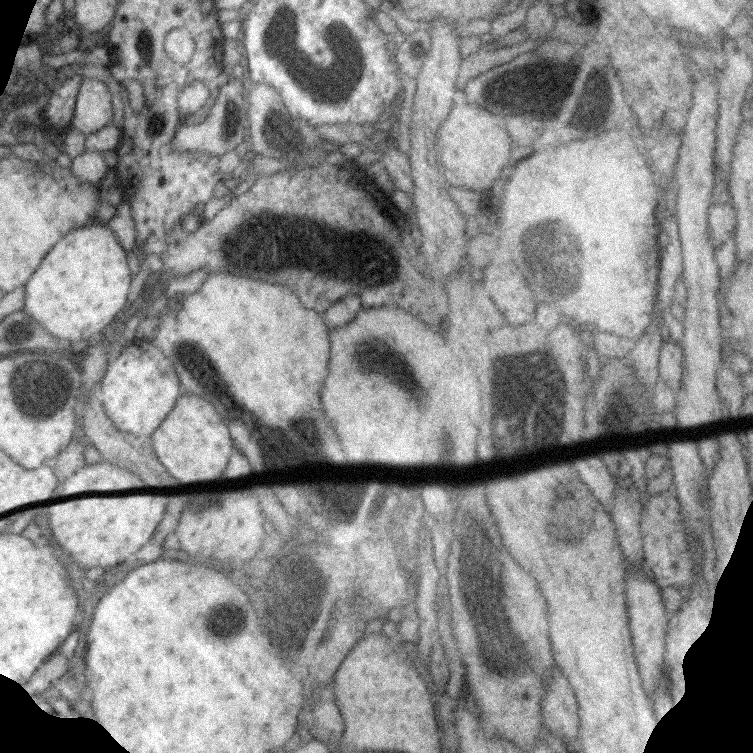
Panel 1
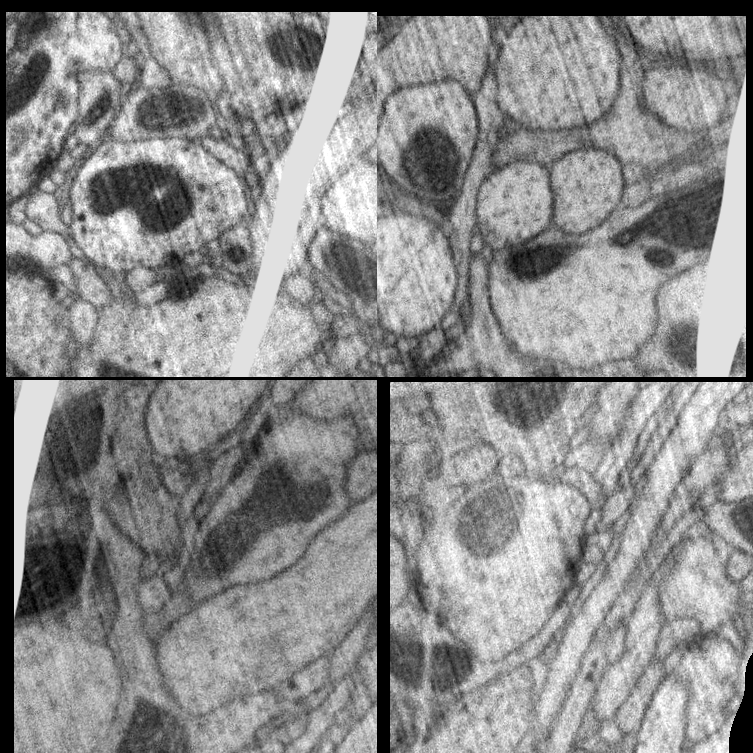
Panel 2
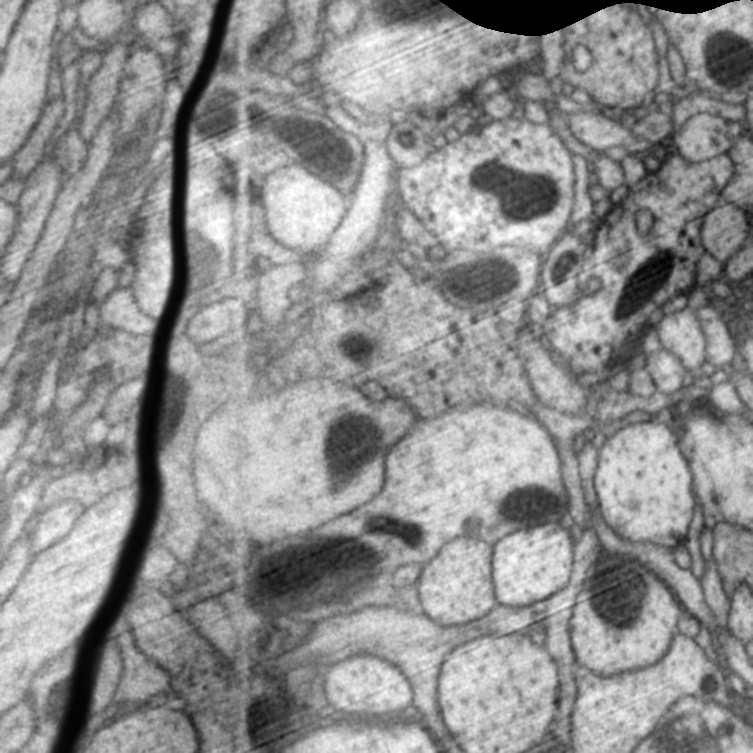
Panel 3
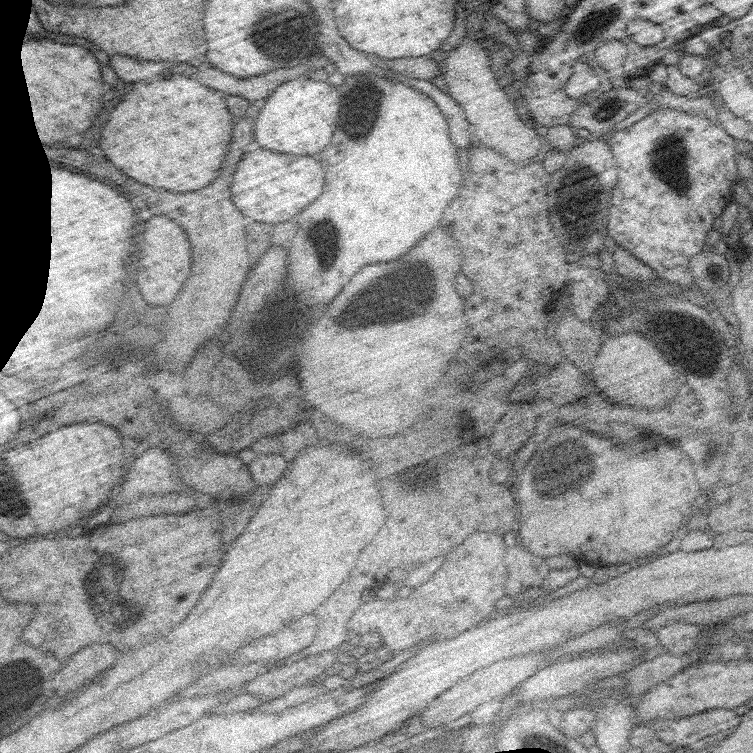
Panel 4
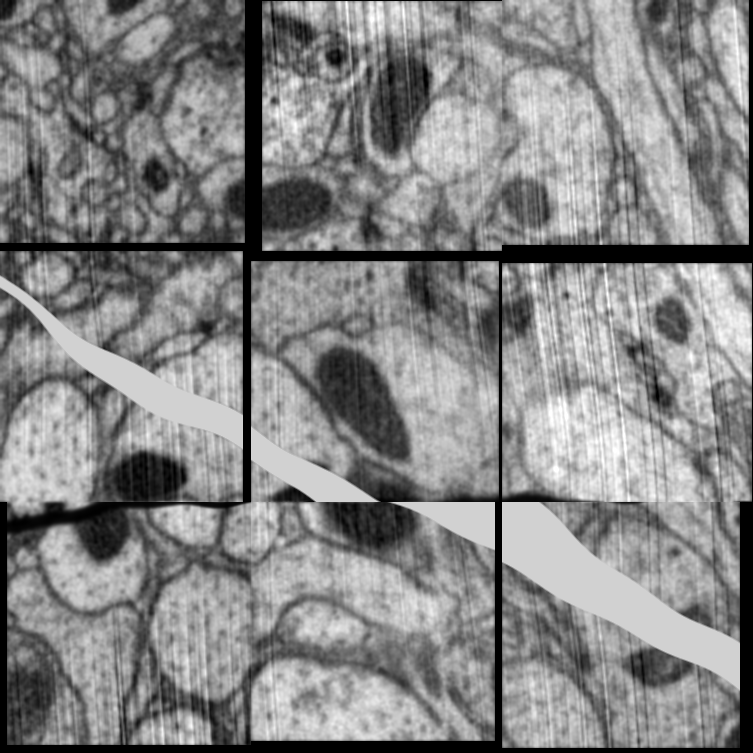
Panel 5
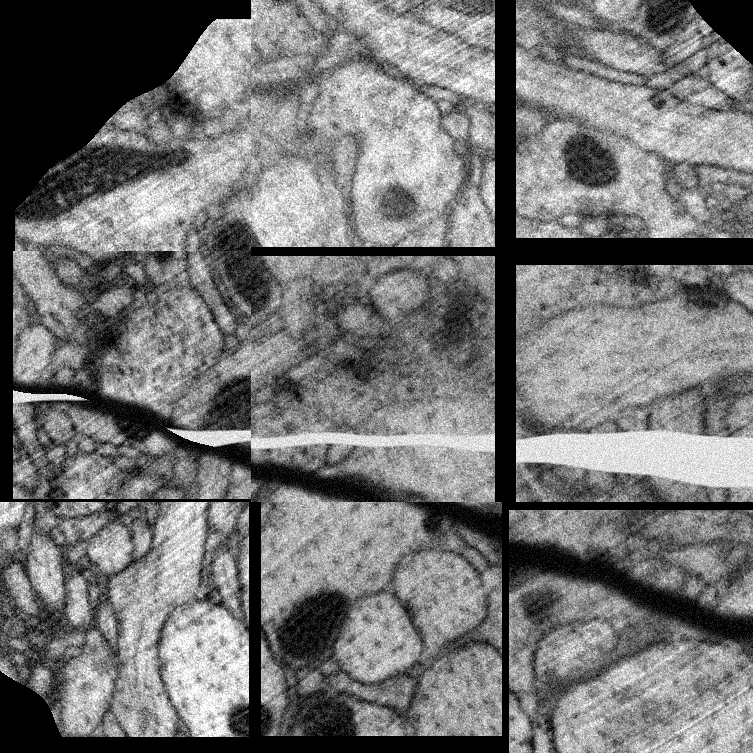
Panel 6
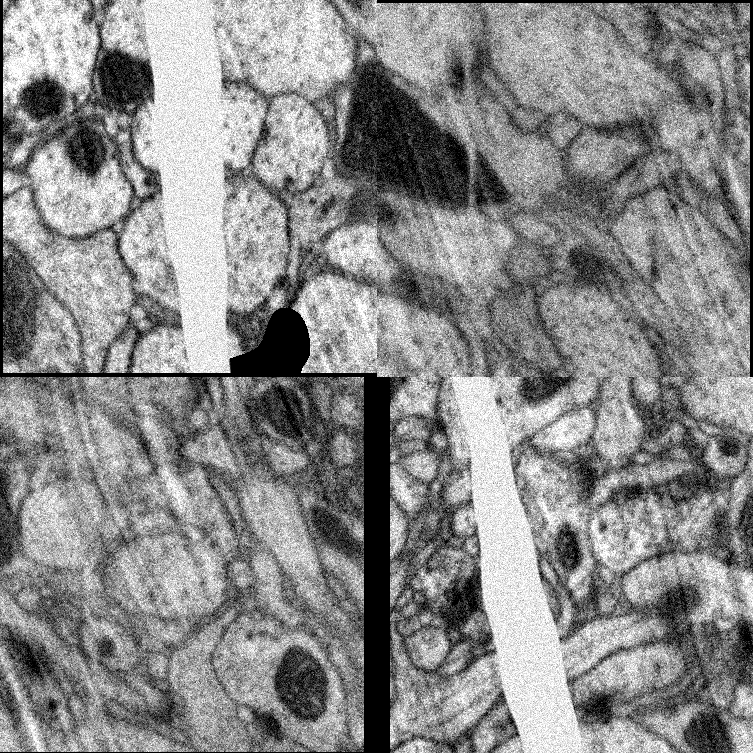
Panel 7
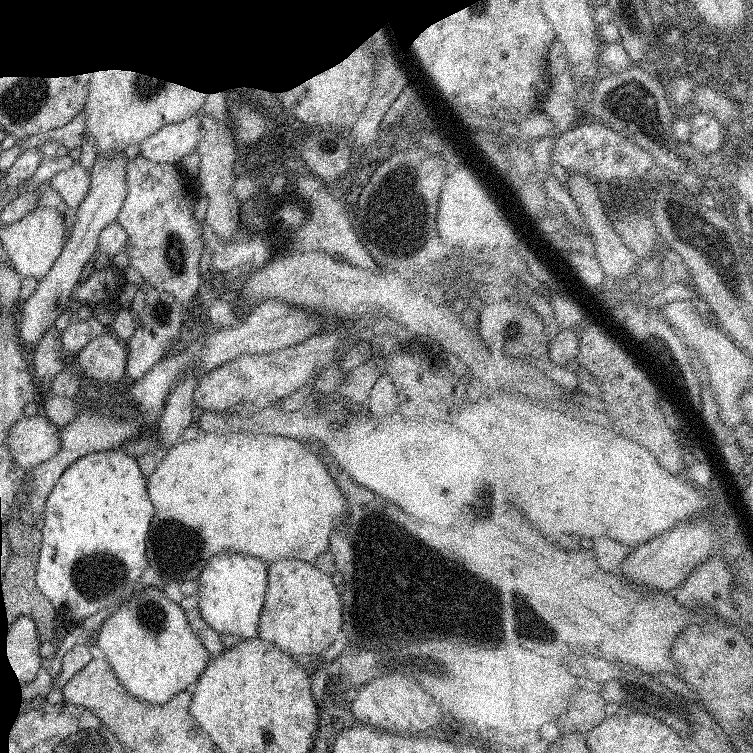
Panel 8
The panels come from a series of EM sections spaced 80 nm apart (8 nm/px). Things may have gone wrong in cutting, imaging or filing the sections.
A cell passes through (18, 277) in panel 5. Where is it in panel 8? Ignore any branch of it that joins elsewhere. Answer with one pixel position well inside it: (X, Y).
(103, 359)

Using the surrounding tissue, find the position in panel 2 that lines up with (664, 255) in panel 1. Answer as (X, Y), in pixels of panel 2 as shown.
(574, 578)

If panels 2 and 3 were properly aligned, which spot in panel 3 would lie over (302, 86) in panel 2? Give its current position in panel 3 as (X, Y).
(356, 314)

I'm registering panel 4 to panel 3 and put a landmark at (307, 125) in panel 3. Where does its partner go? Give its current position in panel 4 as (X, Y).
(717, 363)

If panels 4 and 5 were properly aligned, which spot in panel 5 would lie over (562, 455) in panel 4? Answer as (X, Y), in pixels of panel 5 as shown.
(508, 203)

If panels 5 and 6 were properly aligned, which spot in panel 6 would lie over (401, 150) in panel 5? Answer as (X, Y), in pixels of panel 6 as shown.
(255, 286)

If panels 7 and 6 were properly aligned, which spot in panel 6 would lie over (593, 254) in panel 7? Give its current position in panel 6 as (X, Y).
(729, 539)

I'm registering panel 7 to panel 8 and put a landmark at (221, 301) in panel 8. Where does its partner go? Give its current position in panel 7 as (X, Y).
(610, 590)

